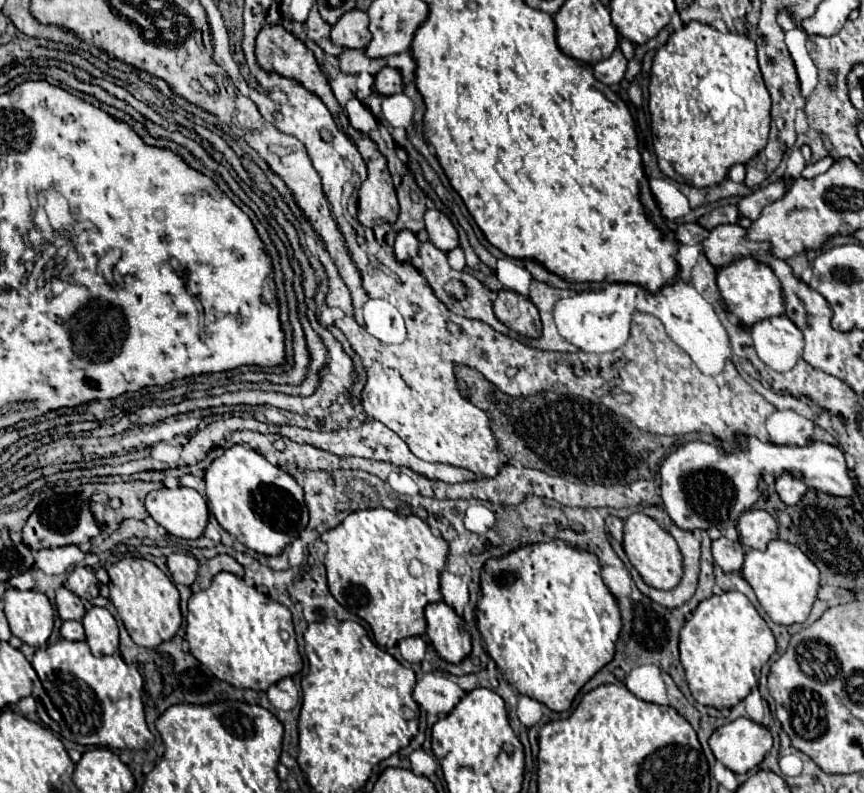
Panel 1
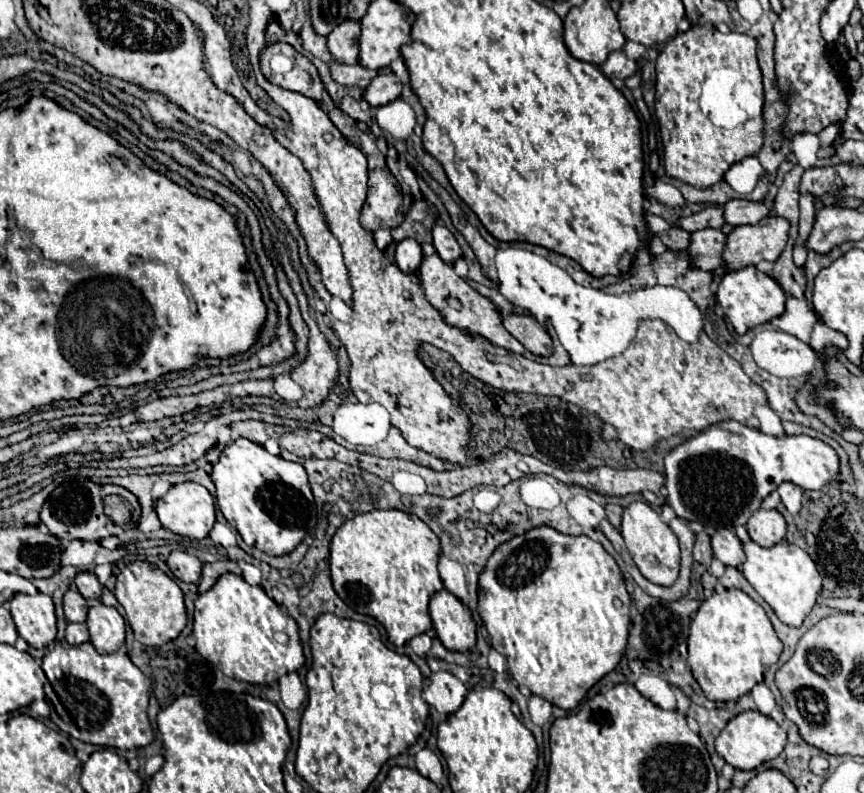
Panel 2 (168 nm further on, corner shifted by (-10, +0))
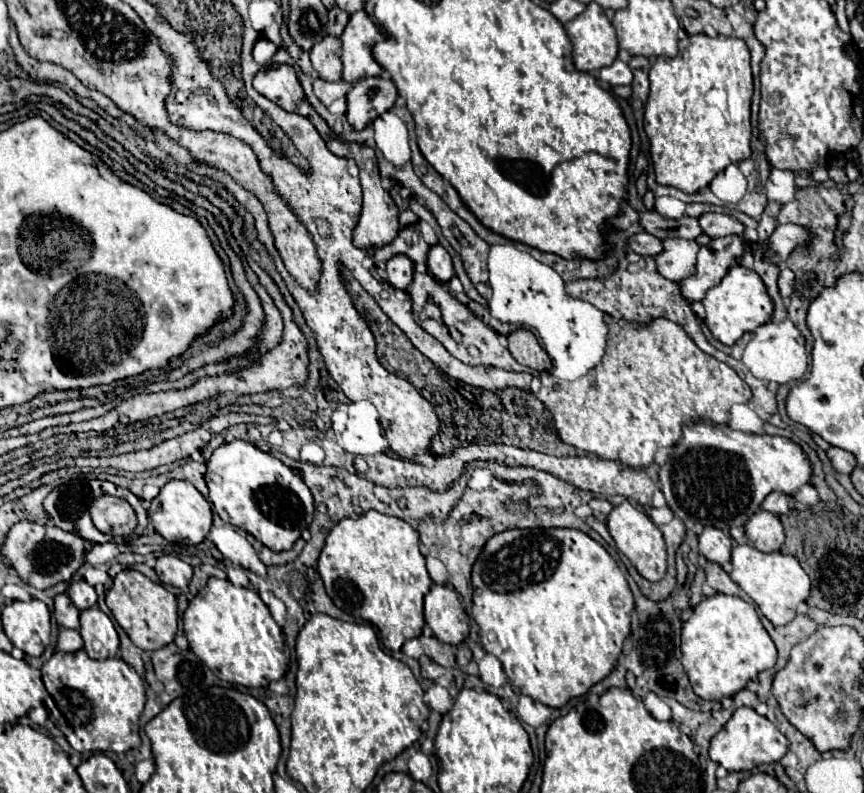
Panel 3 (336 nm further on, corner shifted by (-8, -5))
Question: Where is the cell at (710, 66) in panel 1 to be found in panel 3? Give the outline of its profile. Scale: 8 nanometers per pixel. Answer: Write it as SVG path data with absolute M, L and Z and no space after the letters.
M696 34L680 40L678 46L680 52L676 58L660 56L650 68L650 96L646 102L644 128L650 138L649 155L654 165L656 182L690 194L706 188L712 178L728 164L750 158L750 100L754 94L754 82L750 70L750 50L744 40Z

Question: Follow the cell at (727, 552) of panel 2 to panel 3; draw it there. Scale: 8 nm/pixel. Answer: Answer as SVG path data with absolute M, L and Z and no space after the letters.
M706 526L704 532L698 536L698 540L700 540L700 552L710 562L724 566L732 560L732 538L728 532Z

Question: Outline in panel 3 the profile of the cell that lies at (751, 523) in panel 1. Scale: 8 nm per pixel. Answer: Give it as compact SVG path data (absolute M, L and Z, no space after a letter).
M760 510L746 524L746 536L760 552L776 552L784 544L784 528L776 514Z

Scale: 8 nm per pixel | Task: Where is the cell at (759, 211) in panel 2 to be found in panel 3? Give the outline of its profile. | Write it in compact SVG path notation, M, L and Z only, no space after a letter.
M702 214L700 224L704 234L708 234L710 238L722 238L728 234L744 232L744 224L730 214Z

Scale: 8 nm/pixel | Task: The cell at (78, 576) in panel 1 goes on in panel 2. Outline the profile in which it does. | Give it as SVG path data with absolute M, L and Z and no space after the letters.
M84 571L84 573L78 573L76 579L76 589L78 593L84 597L84 599L100 599L100 593L102 593L102 585L98 581L98 577L90 571Z

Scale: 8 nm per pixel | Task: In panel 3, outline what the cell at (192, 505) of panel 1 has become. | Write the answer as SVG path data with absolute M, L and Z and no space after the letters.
M170 480L150 502L150 522L154 530L176 544L200 544L212 528L212 510L208 500L186 480Z

